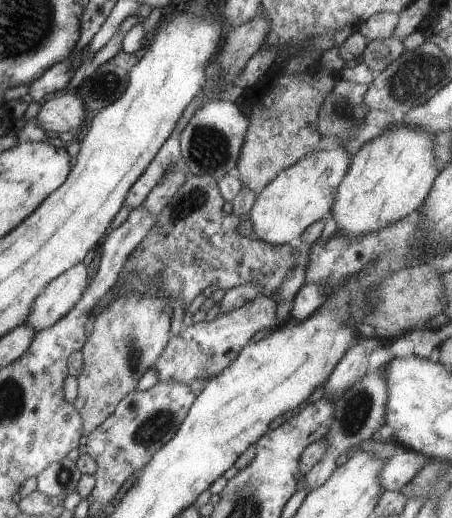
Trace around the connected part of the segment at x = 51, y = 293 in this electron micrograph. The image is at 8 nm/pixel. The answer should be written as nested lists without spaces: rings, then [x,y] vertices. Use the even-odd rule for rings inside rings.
[[[82,261],[56,277],[34,301],[26,323],[43,331],[65,317],[88,287],[88,265]]]

